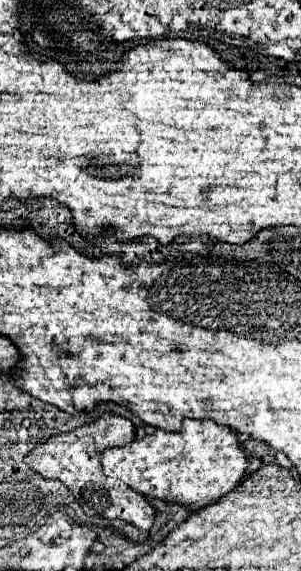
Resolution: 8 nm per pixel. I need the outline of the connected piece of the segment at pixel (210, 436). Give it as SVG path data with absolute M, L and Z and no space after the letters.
M184 419L180 433L156 431L158 433L136 439L122 449L106 449L106 453L102 453L104 475L124 481L140 495L180 503L188 511L198 511L220 501L244 481L248 457L230 427L214 421Z

